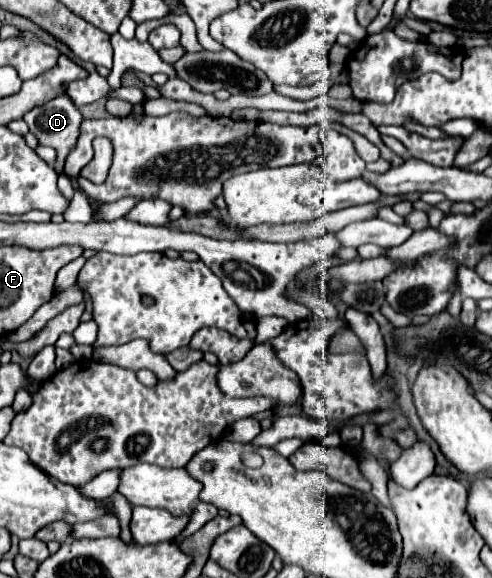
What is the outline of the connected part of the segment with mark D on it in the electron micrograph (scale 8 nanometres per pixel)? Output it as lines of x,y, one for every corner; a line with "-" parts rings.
57,95
51,101
33,107
23,115
23,119
29,125
29,131
37,137
39,145
47,145
57,151
57,159
51,167
57,175
63,175
65,159
75,147
83,123
83,115
69,95

